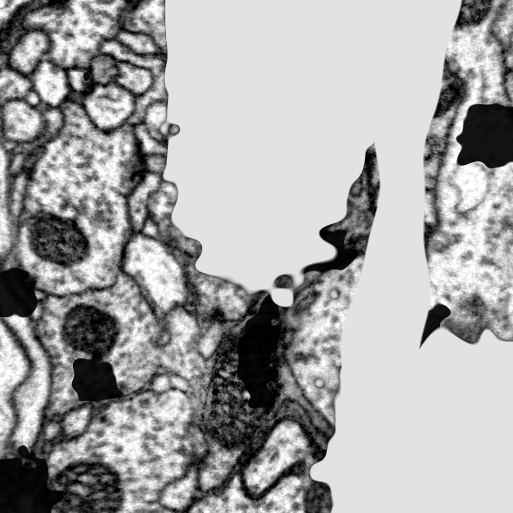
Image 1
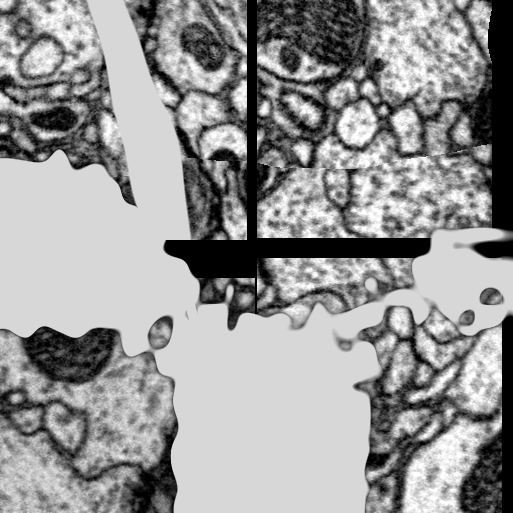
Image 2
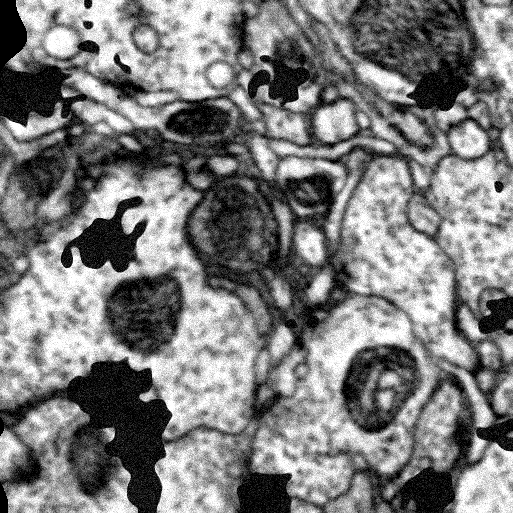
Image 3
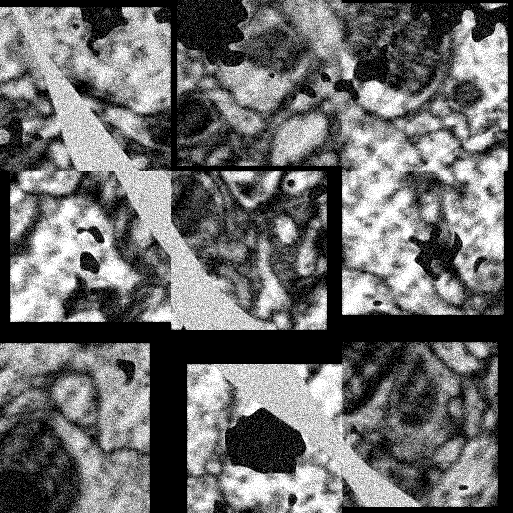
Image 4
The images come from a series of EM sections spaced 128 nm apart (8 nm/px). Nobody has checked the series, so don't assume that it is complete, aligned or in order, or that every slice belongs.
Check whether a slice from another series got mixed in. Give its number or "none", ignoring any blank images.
none

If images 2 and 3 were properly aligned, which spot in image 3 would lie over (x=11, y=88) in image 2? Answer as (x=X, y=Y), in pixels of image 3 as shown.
(x=142, y=96)

